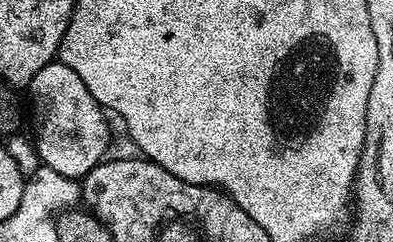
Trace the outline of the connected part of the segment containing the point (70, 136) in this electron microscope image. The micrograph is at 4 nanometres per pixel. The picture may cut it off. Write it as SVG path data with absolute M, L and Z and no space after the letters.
M59 61L43 65L39 73L27 85L29 99L33 102L33 135L40 162L46 167L63 173L78 181L96 163L106 158L105 118L106 112L97 104L95 97L83 85L79 73Z

